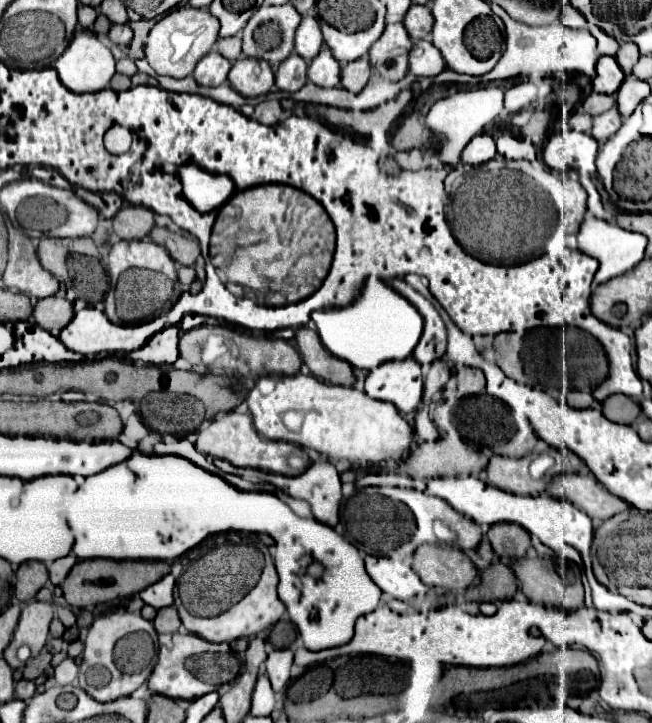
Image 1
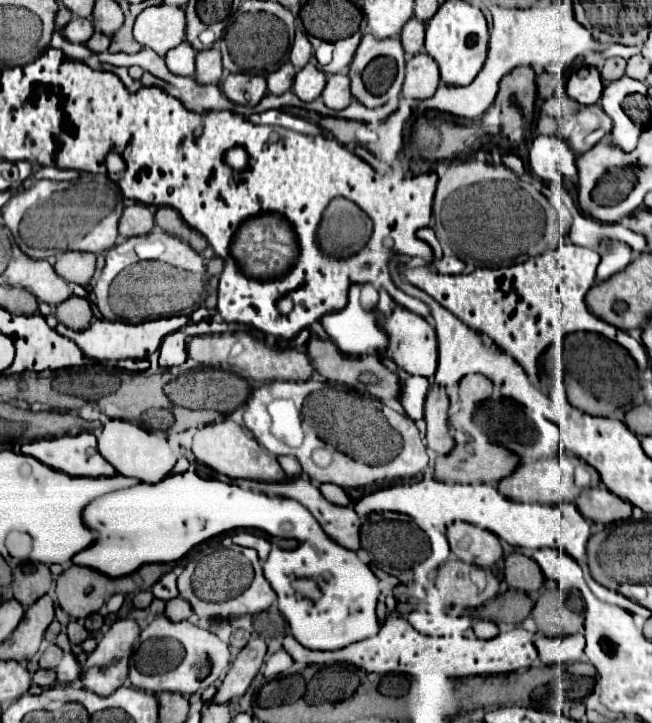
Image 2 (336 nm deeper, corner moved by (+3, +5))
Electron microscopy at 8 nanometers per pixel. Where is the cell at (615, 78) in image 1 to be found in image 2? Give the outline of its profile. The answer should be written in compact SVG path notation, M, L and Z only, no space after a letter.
M582 66L580 70L572 72L566 84L566 94L578 104L596 104L600 100L600 92L602 80L600 72L594 66Z

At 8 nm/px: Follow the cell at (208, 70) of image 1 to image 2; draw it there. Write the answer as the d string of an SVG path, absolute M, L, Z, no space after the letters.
M182 42L180 46L168 50L168 54L164 54L164 62L168 66L168 70L176 76L192 76L194 68L196 68L196 52L192 50L192 46L188 46L188 42Z

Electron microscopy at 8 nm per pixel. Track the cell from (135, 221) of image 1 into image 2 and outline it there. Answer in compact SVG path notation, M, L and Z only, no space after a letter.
M132 204L124 208L120 218L120 234L124 238L148 234L154 226L154 214L146 204Z

